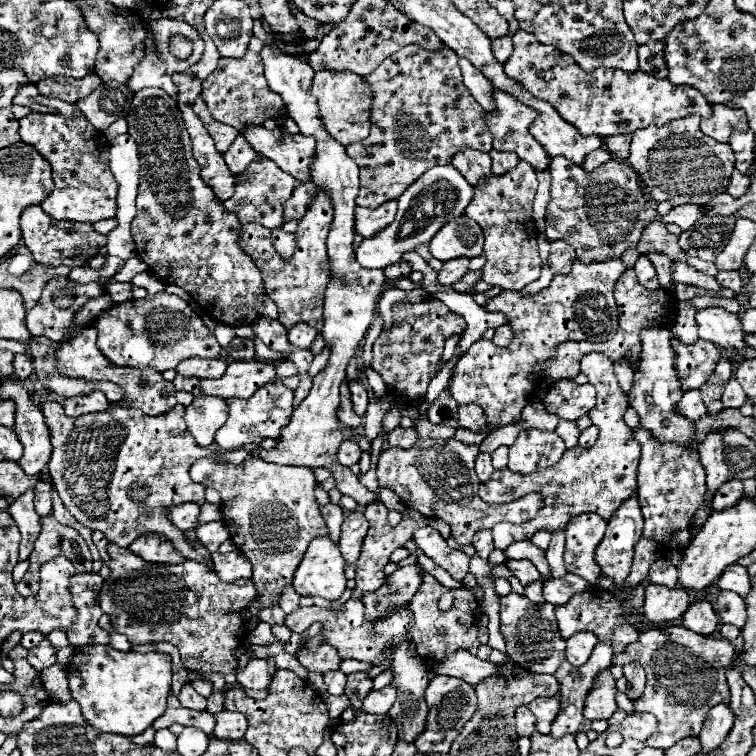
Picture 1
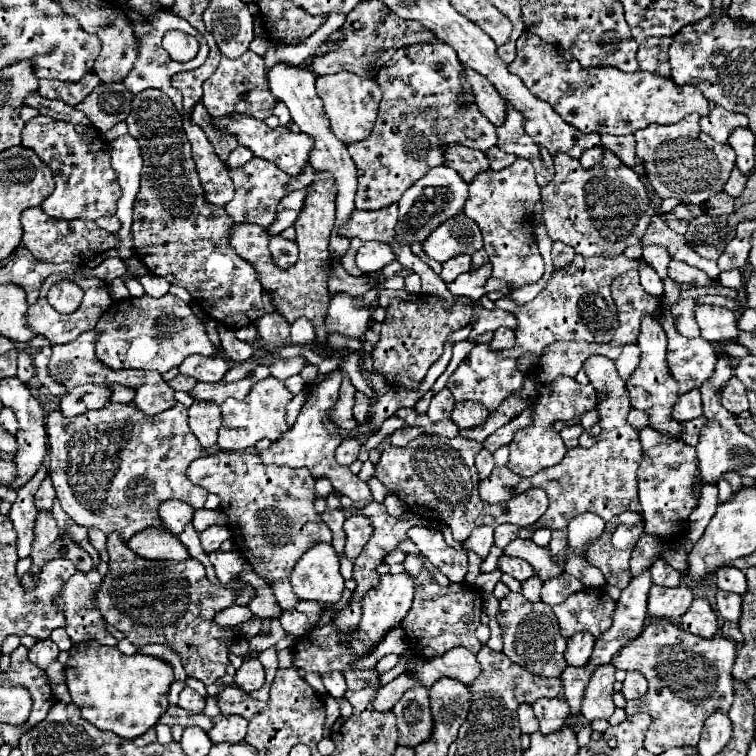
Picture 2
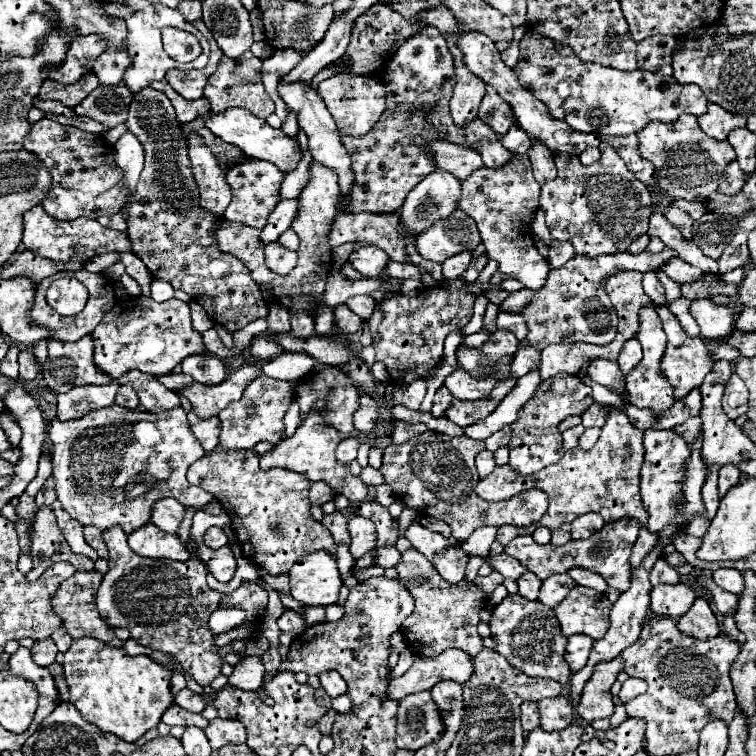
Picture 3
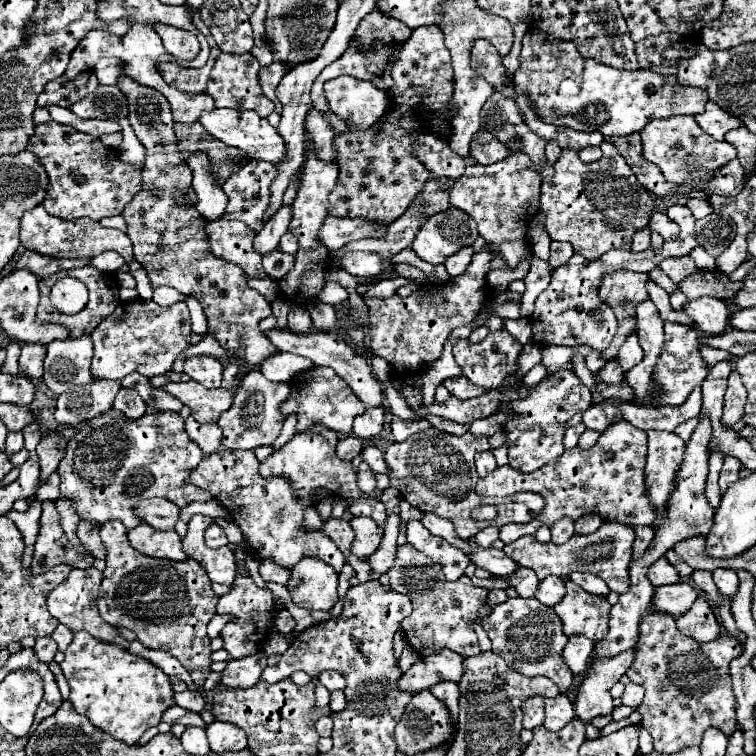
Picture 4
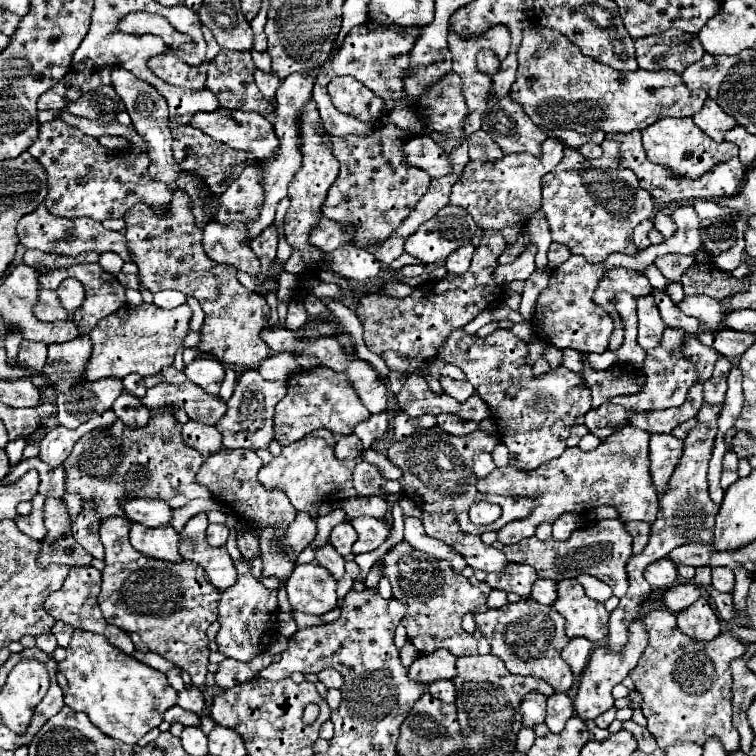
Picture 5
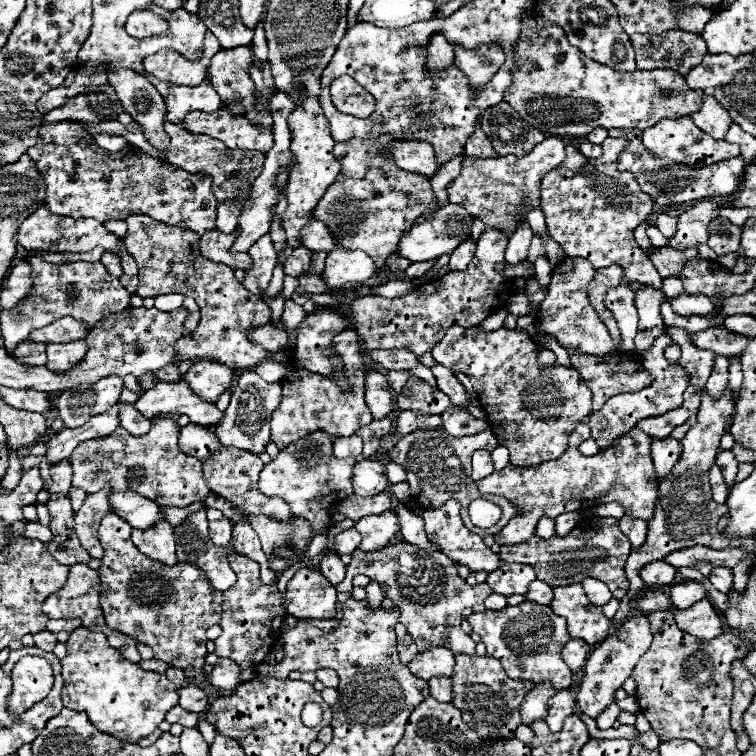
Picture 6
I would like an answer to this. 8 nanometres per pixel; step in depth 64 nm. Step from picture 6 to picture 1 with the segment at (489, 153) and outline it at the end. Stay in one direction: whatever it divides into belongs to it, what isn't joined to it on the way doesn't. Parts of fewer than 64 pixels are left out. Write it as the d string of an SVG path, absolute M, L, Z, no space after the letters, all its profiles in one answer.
M492 150L490 156L492 156L492 174L504 174L504 172L508 172L510 168L514 168L520 162L520 158L514 156L514 152Z

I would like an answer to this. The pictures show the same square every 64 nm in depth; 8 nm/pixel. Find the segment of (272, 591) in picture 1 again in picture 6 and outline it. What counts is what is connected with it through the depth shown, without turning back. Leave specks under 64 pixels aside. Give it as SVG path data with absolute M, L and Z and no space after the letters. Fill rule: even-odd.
M220 448L218 452L214 452L214 456L204 460L202 470L204 470L204 478L206 478L206 484L210 486L210 490L214 494L230 500L236 508L240 508L248 514L266 514L268 518L278 520L278 522L290 520L290 508L284 500L268 498L258 490L258 474L262 470L262 460L256 454L242 452L238 448ZM328 552L328 554L324 554L324 558L322 558L322 562L320 562L320 572L326 576L326 580L328 580L330 584L338 586L338 584L344 580L346 566L342 564L342 560L340 560L336 554Z

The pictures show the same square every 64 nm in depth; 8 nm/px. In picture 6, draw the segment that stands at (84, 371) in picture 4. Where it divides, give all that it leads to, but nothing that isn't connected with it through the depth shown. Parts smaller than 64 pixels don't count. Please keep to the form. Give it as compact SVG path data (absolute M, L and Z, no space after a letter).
M86 340L68 342L68 344L48 344L46 368L52 372L60 372L60 374L68 372L74 364L78 364L84 358L86 350L88 350Z

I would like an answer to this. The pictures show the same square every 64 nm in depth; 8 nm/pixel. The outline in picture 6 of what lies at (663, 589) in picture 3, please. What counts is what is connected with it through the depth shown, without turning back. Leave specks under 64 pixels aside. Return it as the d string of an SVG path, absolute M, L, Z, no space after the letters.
M694 580L680 582L670 588L670 600L672 600L674 608L678 608L678 610L690 608L692 604L696 604L698 600L702 600L706 596L708 596L708 590L704 588L704 584L694 582Z

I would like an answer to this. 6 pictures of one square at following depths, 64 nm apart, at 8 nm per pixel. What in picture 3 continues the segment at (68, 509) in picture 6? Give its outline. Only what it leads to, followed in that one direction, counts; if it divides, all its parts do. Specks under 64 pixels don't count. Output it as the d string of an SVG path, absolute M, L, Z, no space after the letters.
M50 506L40 508L36 512L34 530L32 530L32 556L34 556L34 566L26 574L26 578L30 582L38 580L42 576L42 572L50 564L56 564L56 562L74 562L76 560L76 564L82 564L82 570L94 568L94 562L86 556L82 556L82 562L78 562L80 558L74 556L74 552L66 544Z

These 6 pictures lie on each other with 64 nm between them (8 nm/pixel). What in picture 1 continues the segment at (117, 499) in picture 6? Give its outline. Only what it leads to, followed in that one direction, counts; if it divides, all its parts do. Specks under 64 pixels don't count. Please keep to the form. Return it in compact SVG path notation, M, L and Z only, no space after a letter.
M188 502L188 504L178 504L178 506L172 506L168 516L170 516L170 522L178 528L178 530L190 530L190 528L196 528L196 518L198 518L198 512L200 512L200 506L194 504L194 502Z

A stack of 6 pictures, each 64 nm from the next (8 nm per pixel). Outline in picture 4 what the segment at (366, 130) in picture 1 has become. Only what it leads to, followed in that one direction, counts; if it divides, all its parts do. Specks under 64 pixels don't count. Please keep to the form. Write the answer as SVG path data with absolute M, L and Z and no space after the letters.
M338 76L324 84L326 100L334 114L346 118L352 126L366 130L374 126L388 110L386 92L352 76Z

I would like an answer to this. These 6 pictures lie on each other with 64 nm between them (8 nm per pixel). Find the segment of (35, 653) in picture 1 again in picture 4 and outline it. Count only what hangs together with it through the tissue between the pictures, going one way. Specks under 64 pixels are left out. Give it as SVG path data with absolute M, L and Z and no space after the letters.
M36 638L36 646L34 646L34 652L36 656L42 660L42 662L52 662L54 660L54 654L58 652L58 646L54 644L52 638Z

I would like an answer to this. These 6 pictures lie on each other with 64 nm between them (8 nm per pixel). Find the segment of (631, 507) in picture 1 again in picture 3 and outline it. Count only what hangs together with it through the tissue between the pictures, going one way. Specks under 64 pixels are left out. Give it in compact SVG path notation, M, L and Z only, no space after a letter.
M618 520L612 528L602 528L596 540L570 540L562 548L554 548L552 544L540 546L534 542L532 536L518 536L510 544L504 546L504 552L516 560L520 560L530 572L534 572L540 580L546 580L550 574L568 572L568 568L588 568L598 572L608 586L616 588L618 592L626 592L630 588L630 552L638 538L638 530L642 528L636 520Z

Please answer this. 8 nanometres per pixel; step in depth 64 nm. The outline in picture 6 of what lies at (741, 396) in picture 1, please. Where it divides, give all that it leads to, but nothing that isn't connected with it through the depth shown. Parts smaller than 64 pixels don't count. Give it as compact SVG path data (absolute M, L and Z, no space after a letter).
M734 358L730 360L730 388L738 392L740 384L742 384L742 366L740 366L740 360Z

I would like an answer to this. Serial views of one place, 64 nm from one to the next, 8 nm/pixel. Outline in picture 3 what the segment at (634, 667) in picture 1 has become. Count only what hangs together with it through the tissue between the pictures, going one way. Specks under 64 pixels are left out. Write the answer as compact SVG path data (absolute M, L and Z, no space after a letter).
M630 678L630 680L626 680L626 682L622 684L622 690L620 690L618 698L622 700L622 704L626 704L626 702L634 700L636 696L640 696L640 694L644 694L644 692L646 692L646 684L644 684L644 680Z

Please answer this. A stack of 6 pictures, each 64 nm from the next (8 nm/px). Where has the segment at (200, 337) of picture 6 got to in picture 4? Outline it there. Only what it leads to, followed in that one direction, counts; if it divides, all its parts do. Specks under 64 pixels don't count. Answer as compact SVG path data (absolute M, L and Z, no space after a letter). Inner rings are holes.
M122 72L118 88L128 98L128 120L146 148L146 164L142 170L142 188L124 208L122 216L128 224L128 236L134 246L134 260L142 264L152 288L172 286L186 296L198 298L208 318L208 334L212 334L232 358L258 366L278 350L258 328L272 314L264 296L246 284L246 274L226 260L216 258L208 248L206 218L196 210L196 192L192 188L192 172L180 158L174 136L174 120L168 100L154 88L134 84ZM244 346L244 348L240 348Z

